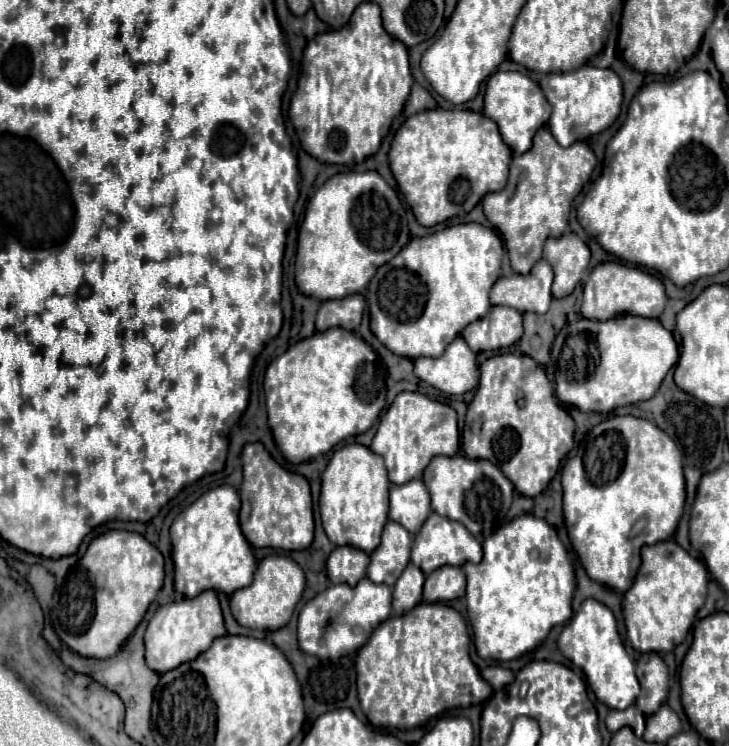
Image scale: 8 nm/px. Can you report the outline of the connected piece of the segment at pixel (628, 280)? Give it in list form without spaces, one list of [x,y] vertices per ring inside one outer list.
[[[607,261],[607,263],[599,263],[591,271],[591,275],[585,283],[581,315],[587,319],[597,319],[597,321],[605,321],[605,319],[621,315],[621,313],[657,319],[663,313],[665,301],[667,301],[667,295],[665,295],[665,285],[661,283],[661,279],[657,279],[655,275],[651,275],[643,269]]]

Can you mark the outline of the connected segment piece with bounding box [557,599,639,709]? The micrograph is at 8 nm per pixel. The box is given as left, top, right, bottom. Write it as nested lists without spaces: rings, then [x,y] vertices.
[[[585,599],[577,615],[559,635],[559,651],[571,659],[573,665],[583,669],[587,683],[599,701],[611,709],[627,709],[639,695],[639,681],[635,677],[635,661],[625,651],[625,645],[619,637],[615,617],[609,607],[597,599]]]

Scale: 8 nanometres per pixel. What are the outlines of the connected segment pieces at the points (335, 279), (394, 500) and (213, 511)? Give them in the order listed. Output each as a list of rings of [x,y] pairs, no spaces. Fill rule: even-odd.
[[[377,171],[363,173],[339,173],[327,179],[317,193],[311,197],[303,229],[299,229],[297,255],[295,255],[295,283],[303,295],[315,297],[319,301],[325,299],[341,299],[345,295],[361,293],[369,279],[375,275],[377,267],[393,259],[409,241],[405,207],[401,205],[397,193],[385,183],[385,179]]]
[[[411,479],[403,485],[393,485],[389,491],[391,509],[389,519],[403,525],[411,535],[415,535],[425,519],[429,517],[429,493],[421,479]]]
[[[231,485],[203,493],[193,505],[179,513],[171,525],[171,545],[175,563],[175,591],[183,597],[197,597],[205,589],[233,593],[253,581],[257,567],[251,545],[239,527],[239,495]]]

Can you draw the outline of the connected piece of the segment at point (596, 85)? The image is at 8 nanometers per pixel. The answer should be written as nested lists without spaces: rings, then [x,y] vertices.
[[[586,64],[571,73],[543,75],[539,85],[553,109],[549,117],[549,131],[561,147],[569,147],[575,141],[583,141],[589,135],[605,131],[621,113],[621,79],[613,69],[599,69]]]

